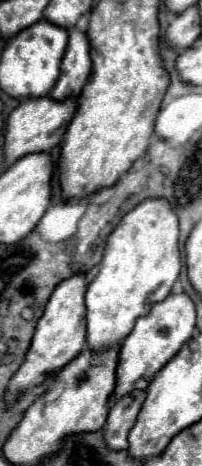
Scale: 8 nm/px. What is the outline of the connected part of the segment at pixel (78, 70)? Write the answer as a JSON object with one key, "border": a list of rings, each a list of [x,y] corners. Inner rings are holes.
{"border":[[[79,29],[69,31],[69,45],[61,63],[61,77],[51,91],[55,101],[63,101],[69,97],[79,97],[85,81],[91,75],[91,59],[89,59],[89,41],[85,33]]]}

